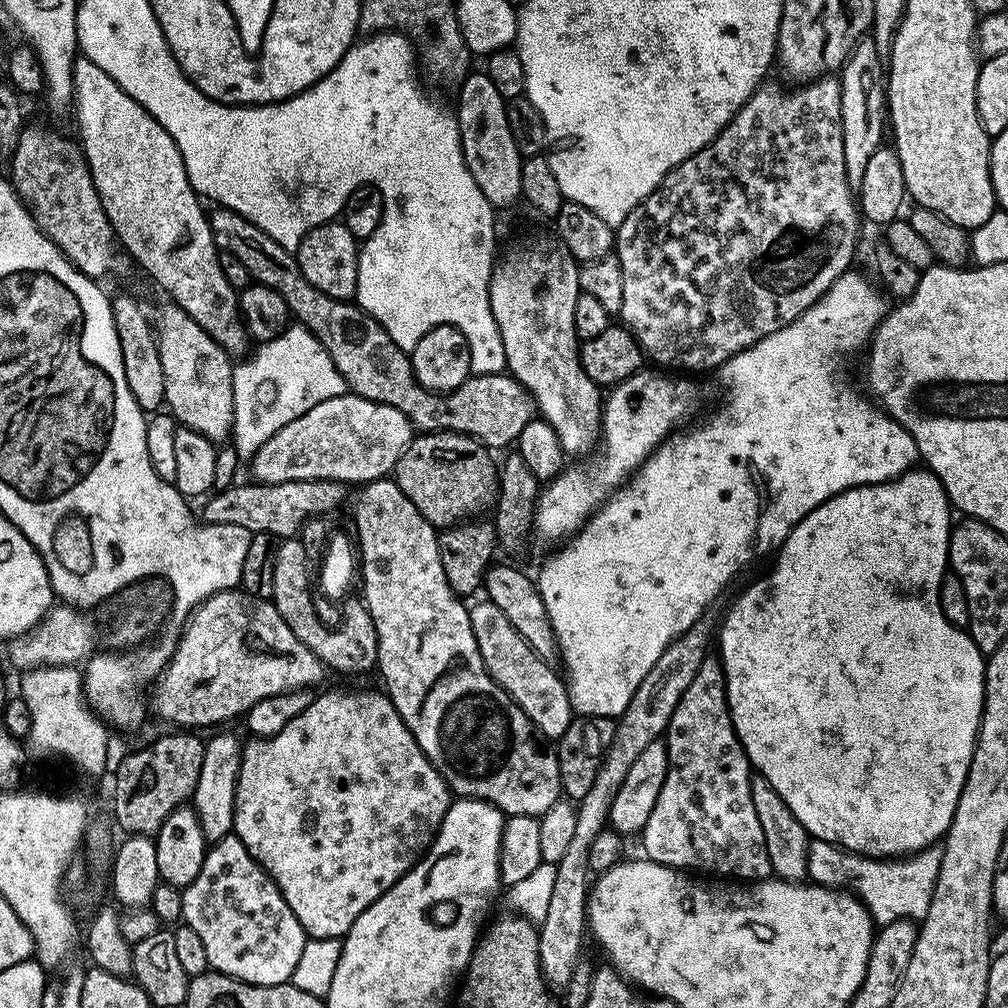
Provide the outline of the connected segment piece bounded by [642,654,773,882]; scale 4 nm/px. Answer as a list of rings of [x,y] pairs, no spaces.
[[[715,655],[705,656],[702,666],[698,666],[698,674],[694,674],[694,682],[686,686],[686,694],[682,694],[678,706],[674,706],[674,714],[668,723],[666,743],[666,782],[662,782],[658,802],[654,802],[654,810],[650,810],[650,818],[642,833],[643,855],[662,866],[695,870],[697,873],[713,872],[716,878],[737,876],[740,882],[769,879],[773,875],[770,854],[766,854],[766,838],[762,838],[762,825],[758,823],[758,813],[754,811],[754,798],[750,798],[754,769],[734,730],[728,709],[724,668]]]

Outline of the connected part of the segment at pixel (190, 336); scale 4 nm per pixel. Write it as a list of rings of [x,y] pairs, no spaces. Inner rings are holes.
[[[183,314],[155,317],[154,331],[162,370],[166,374],[164,402],[177,425],[194,430],[213,442],[231,437],[234,418],[233,357],[194,318]]]

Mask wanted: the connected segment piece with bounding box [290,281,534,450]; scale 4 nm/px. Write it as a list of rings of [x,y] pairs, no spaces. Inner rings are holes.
[[[308,281],[291,292],[290,312],[314,334],[314,338],[318,338],[318,342],[322,342],[326,354],[334,358],[338,374],[342,374],[355,395],[402,410],[402,414],[410,418],[413,429],[421,433],[457,432],[472,437],[489,450],[507,449],[515,445],[521,431],[534,418],[532,396],[504,372],[485,376],[473,374],[453,392],[428,392],[416,381],[409,353],[402,351],[385,334],[373,316],[366,315],[355,302],[328,297]]]

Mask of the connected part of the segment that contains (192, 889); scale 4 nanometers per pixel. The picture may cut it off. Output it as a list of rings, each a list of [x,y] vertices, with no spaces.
[[[233,834],[205,851],[198,878],[182,889],[182,920],[200,939],[211,971],[258,986],[289,983],[306,939],[278,885]]]

